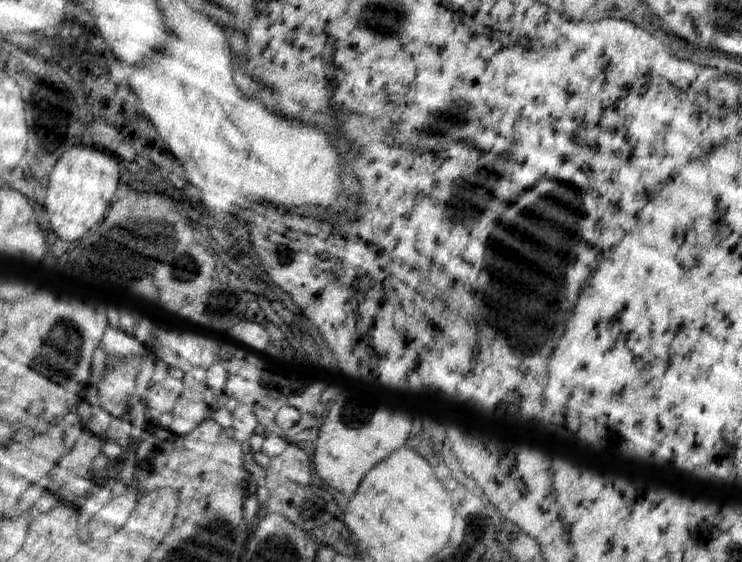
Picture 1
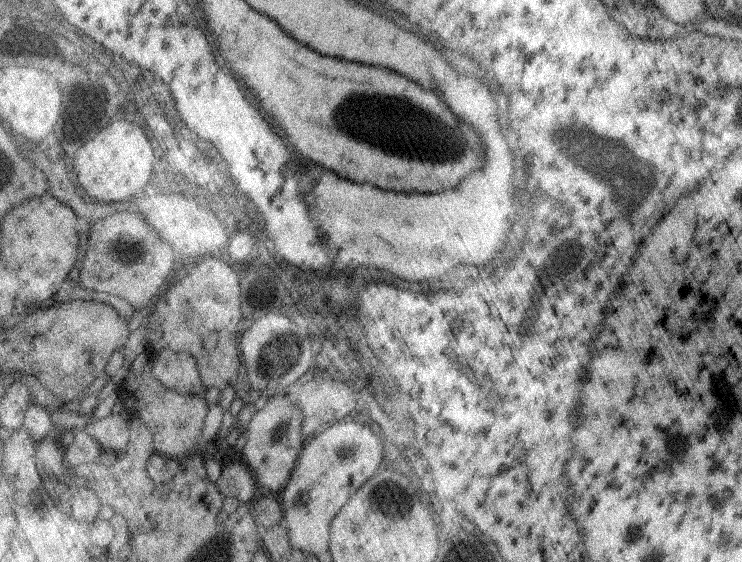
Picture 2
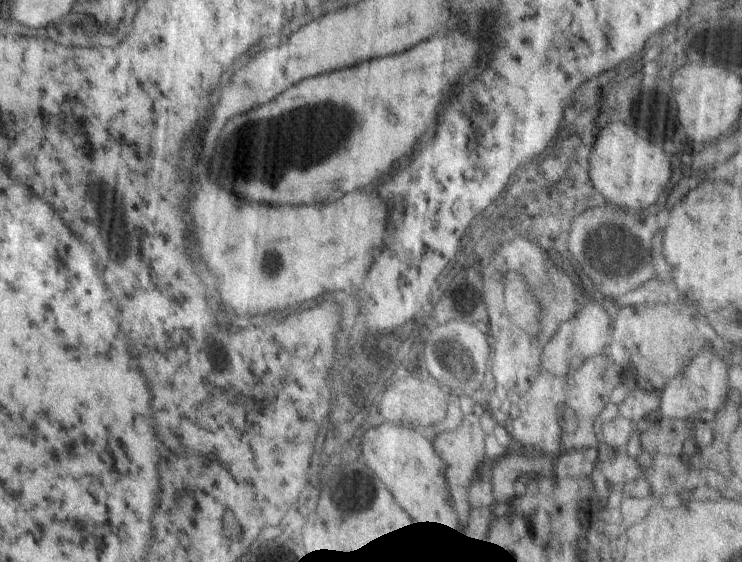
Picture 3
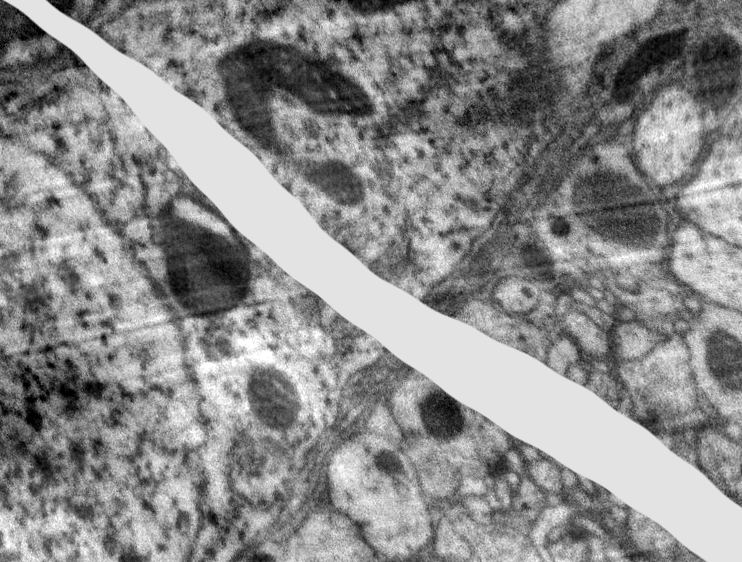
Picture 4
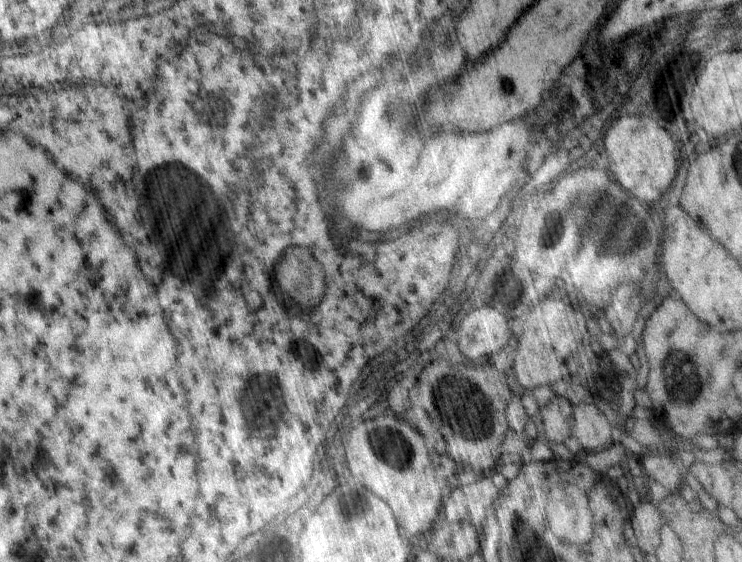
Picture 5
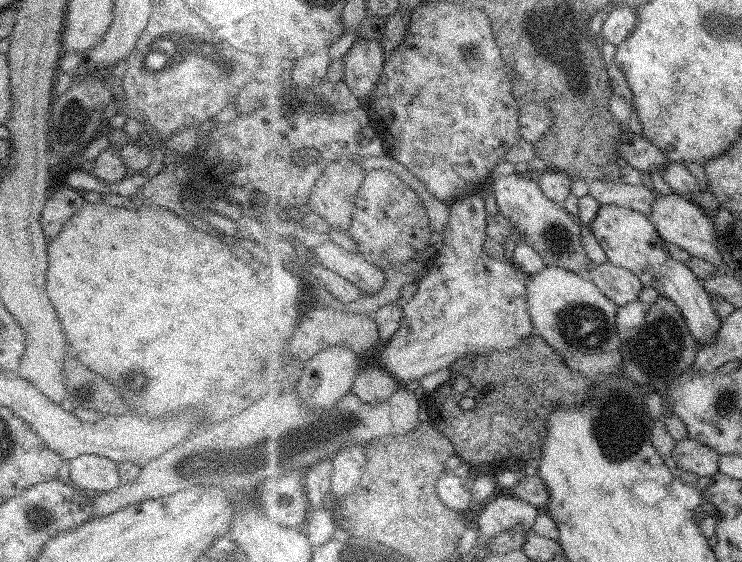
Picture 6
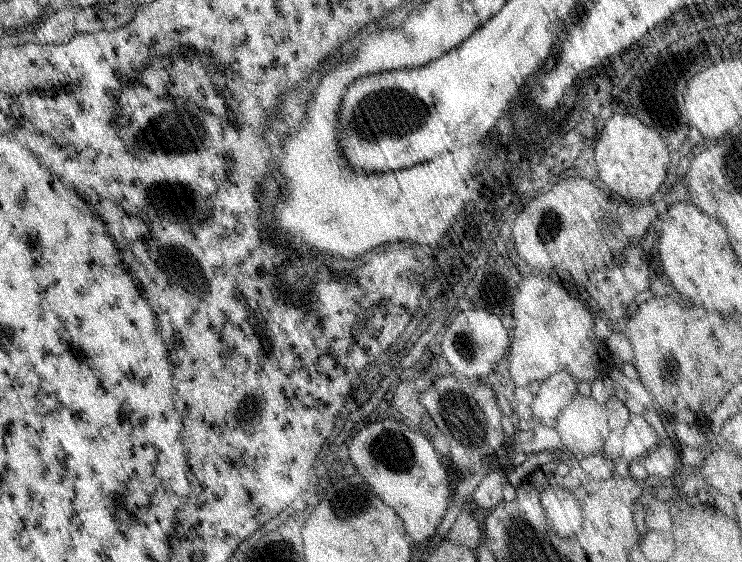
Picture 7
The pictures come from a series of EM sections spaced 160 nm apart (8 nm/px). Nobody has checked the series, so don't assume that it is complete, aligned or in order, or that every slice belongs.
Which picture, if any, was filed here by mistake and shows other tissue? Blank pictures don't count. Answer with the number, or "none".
6

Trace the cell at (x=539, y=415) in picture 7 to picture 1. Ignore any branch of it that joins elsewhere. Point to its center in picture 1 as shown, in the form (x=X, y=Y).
(x=193, y=408)

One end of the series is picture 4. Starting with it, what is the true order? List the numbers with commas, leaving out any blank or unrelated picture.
4, 1, 5, 7, 2, 3

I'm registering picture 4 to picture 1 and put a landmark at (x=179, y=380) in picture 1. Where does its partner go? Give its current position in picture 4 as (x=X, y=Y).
(x=596, y=372)

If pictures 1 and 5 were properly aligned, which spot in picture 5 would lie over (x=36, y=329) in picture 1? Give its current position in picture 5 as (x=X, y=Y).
(x=716, y=365)

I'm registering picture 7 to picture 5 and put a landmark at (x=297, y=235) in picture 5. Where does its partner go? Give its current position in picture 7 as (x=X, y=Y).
(x=297, y=235)

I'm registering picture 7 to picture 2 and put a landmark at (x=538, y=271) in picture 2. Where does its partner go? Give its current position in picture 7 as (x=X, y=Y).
(x=203, y=271)

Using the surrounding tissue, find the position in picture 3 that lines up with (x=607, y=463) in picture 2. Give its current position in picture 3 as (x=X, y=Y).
(x=134, y=463)

